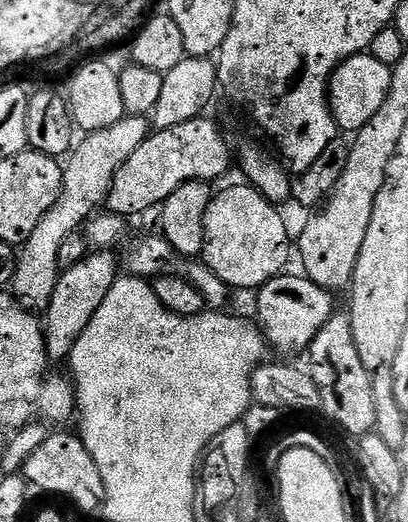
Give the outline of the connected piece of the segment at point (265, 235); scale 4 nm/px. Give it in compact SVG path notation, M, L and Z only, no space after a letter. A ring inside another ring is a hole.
M249 184L242 186L230 186L227 190L218 190L213 195L210 207L204 220L204 244L201 257L208 268L224 280L224 284L238 290L257 291L268 280L277 278L279 274L287 269L286 261L292 254L292 236L286 231L286 222L277 205L269 202L264 195Z

